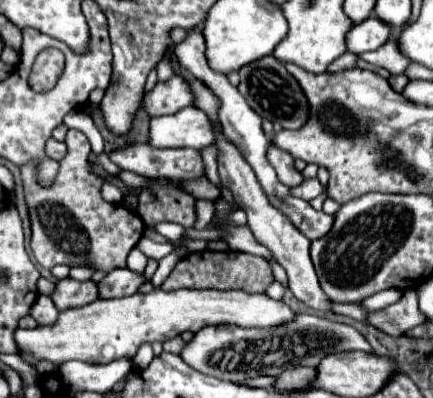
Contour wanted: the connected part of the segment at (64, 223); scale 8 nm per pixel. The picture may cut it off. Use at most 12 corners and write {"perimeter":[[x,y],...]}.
{"perimeter":[[68,130],[52,188],[20,168],[32,252],[48,270],[126,266],[144,222],[100,198]]}

